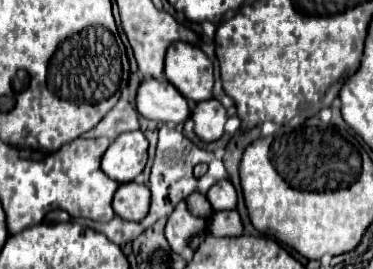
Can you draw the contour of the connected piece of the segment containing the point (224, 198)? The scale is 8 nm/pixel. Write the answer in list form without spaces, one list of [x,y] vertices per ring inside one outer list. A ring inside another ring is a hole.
[[[228,179],[218,181],[216,185],[212,185],[206,193],[212,209],[216,211],[224,211],[224,209],[236,209],[236,189],[232,187],[232,183]]]

